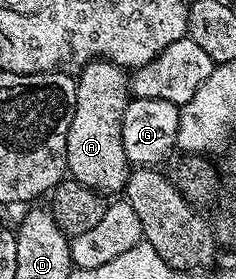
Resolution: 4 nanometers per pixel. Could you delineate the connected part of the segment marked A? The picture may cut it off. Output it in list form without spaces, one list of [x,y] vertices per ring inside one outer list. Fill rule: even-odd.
[[[109,59],[90,61],[77,74],[76,107],[72,127],[68,127],[66,168],[73,180],[103,195],[125,190],[132,172],[122,138],[122,116],[131,97],[127,70]]]

